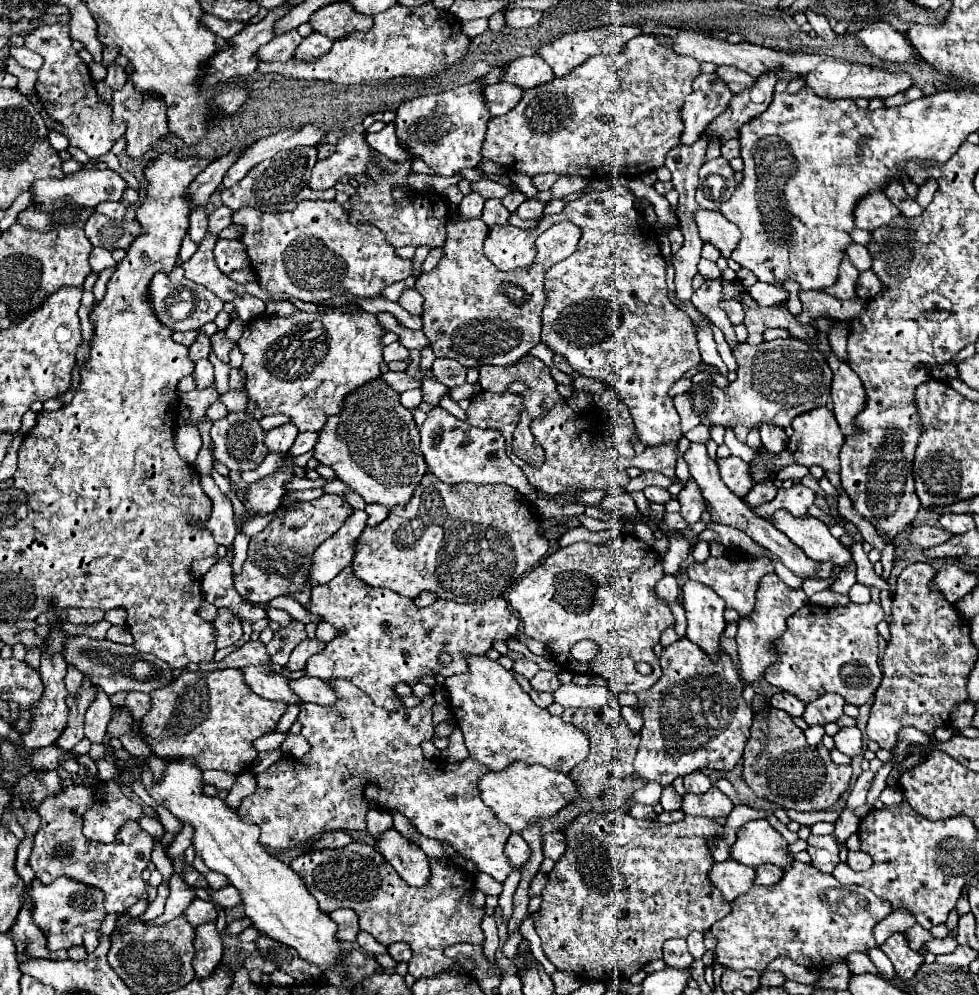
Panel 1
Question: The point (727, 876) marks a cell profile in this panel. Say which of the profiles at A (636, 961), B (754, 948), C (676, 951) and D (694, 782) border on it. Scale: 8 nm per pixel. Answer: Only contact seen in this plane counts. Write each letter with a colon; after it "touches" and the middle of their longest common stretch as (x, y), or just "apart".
A: touches (715, 884)
B: touches (742, 894)
C: apart
D: apart

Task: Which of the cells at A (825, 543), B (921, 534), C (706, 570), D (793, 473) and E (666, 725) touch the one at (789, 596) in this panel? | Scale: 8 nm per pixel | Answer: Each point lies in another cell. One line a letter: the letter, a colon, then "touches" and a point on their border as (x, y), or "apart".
A: apart
B: apart
C: touches (755, 595)
D: apart
E: touches (739, 678)

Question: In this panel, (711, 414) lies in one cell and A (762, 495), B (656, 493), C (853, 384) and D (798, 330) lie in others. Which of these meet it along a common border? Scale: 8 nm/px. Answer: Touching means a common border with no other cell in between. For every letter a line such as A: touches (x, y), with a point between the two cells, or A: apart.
A: apart
B: apart
C: touches (832, 376)
D: touches (800, 339)

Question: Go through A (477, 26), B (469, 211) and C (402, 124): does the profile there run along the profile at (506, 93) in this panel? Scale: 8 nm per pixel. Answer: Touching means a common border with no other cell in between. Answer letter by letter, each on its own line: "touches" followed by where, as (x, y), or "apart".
A: apart
B: apart
C: touches (485, 102)

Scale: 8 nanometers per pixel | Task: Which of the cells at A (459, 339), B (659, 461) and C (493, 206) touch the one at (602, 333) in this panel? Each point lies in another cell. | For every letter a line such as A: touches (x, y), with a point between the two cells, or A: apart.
A: touches (534, 262)
B: touches (661, 445)
C: touches (499, 225)

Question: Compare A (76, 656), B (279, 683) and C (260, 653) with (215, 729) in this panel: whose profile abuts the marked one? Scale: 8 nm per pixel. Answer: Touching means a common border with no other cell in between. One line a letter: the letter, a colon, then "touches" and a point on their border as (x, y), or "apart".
A: touches (163, 687)
B: touches (258, 694)
C: touches (221, 668)

